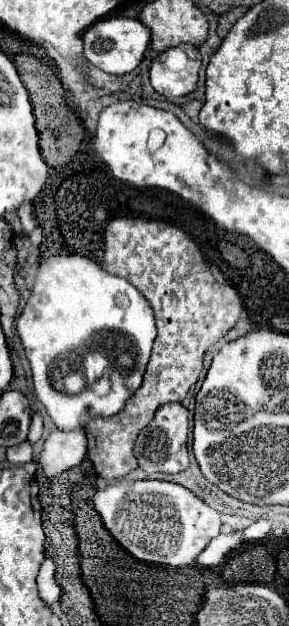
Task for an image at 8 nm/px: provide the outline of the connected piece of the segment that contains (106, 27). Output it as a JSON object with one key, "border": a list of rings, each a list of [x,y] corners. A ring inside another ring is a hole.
{"border":[[[112,17],[112,19],[102,19],[102,21],[96,21],[86,33],[84,33],[84,55],[86,59],[106,71],[106,73],[114,73],[114,75],[124,75],[124,73],[130,73],[134,71],[140,61],[144,59],[146,55],[146,49],[150,45],[150,39],[152,39],[152,33],[150,29],[138,21],[138,19],[130,19],[130,17]]]}

